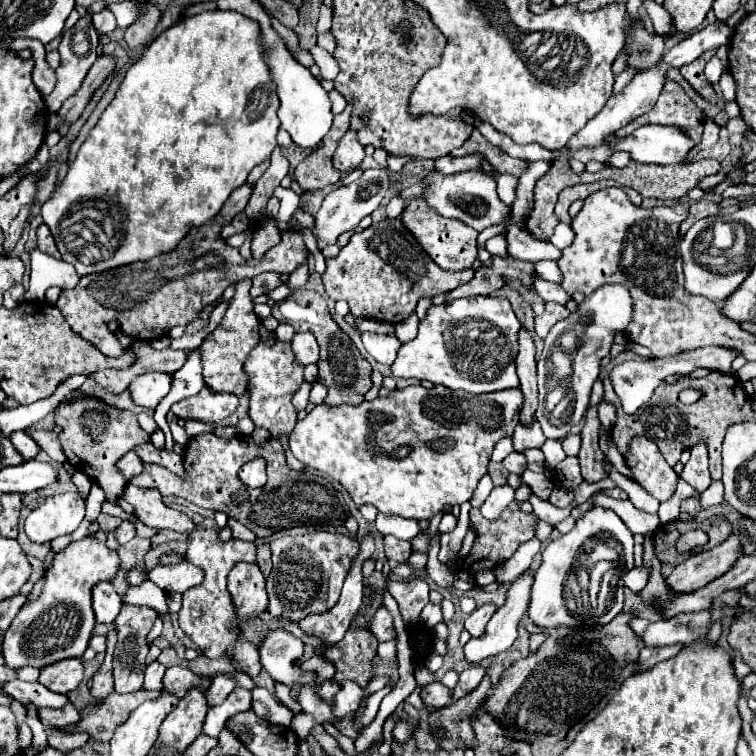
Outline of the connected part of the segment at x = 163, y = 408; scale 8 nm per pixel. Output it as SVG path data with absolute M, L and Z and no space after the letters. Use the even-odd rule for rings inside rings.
M199 346L189 352L189 358L187 358L185 366L173 374L171 392L159 402L159 406L155 408L155 414L153 414L155 422L159 424L159 428L165 434L165 448L171 451L173 451L175 441L173 440L168 422L165 420L165 414L169 412L169 408L175 402L179 402L179 400L183 400L187 396L199 394L199 390L205 386L203 374L201 374L203 372L203 364L201 364L201 356L199 354L201 354Z

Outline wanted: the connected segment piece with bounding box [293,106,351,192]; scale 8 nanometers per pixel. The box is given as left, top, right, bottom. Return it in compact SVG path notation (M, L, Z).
M347 106L341 114L333 118L333 126L327 132L327 136L323 138L321 146L315 152L311 152L303 162L297 164L293 176L305 192L325 188L341 180L341 172L333 168L331 154L335 152L341 136L349 130L349 116L351 116L351 108Z

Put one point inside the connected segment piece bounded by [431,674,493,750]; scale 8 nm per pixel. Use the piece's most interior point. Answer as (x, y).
(458, 718)

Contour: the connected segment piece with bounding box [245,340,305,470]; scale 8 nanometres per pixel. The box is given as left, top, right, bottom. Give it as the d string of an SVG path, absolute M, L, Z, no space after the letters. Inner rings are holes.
M277 340L275 344L259 342L257 348L253 348L253 352L249 354L249 360L245 362L245 370L249 374L249 394L251 394L249 416L251 416L251 420L255 422L255 426L267 428L271 432L271 436L281 442L281 446L285 448L289 468L303 470L305 466L291 454L291 450L287 446L289 432L293 430L293 424L297 422L297 410L291 404L291 396L293 396L293 390L297 390L299 384L303 382L303 366L295 364L291 346Z

